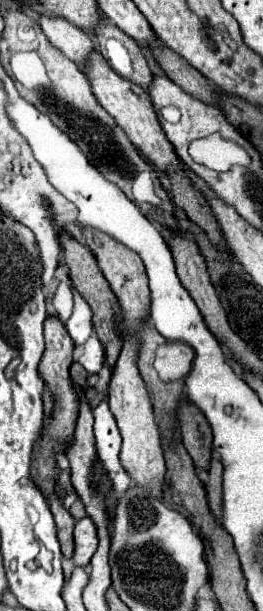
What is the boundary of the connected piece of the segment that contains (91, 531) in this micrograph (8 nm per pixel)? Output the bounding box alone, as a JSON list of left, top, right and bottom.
[73,516,97,568]

